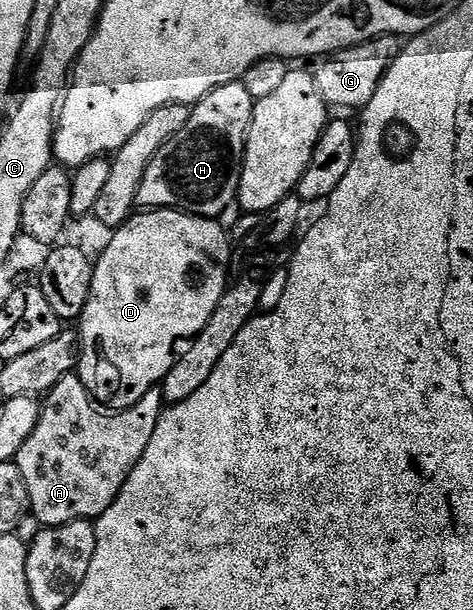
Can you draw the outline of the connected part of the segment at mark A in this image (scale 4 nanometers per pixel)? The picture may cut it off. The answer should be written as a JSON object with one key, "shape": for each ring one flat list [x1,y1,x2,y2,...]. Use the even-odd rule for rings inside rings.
{"shape":[[76,373,65,375,51,391,47,391,40,403,36,429,32,429,28,441,20,445,16,460,20,477,24,477,28,489,31,512,41,526,59,527,77,519,97,521,116,501,132,469,136,469,140,457,144,457,144,449,148,449,148,441,152,441,152,433,156,433,163,410,161,386,144,393,144,397,127,411,103,409,90,398,88,389]]}

